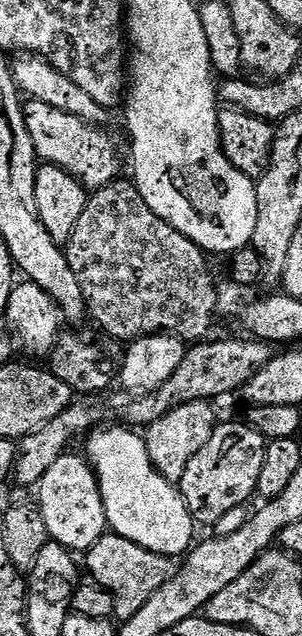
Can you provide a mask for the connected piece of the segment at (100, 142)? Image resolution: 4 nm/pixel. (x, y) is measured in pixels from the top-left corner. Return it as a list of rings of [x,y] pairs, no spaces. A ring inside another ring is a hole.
[[[27,100],[22,114],[28,135],[32,135],[34,156],[39,162],[68,171],[68,175],[72,175],[88,191],[103,189],[105,185],[119,180],[118,149],[105,128],[89,125],[84,119],[76,119],[76,115],[68,115],[39,101]]]

